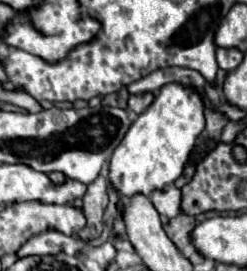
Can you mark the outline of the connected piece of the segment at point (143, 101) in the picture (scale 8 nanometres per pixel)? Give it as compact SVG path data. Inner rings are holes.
M147 92L147 94L135 94L135 96L129 96L127 104L129 104L129 110L133 110L135 114L141 114L151 102L153 102L153 94Z

